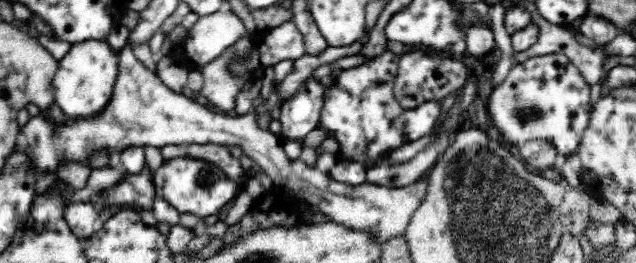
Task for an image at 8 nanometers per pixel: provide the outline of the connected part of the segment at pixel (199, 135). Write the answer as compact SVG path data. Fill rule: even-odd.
M127 42L119 51L119 73L115 81L114 91L109 104L100 111L99 114L91 118L67 118L65 123L56 123L53 119L46 117L31 117L30 121L20 127L19 140L16 147L24 149L22 153L32 162L30 165L35 167L35 179L40 176L59 174L59 171L69 165L76 163L82 167L90 167L91 161L99 155L111 157L114 153L123 153L129 147L155 146L160 148L164 145L186 145L186 144L207 144L216 143L227 148L239 145L243 154L249 156L255 162L255 170L264 171L269 176L274 185L280 187L282 191L289 193L301 200L305 200L309 206L313 206L315 211L329 217L330 222L339 223L350 231L369 233L372 239L379 245L386 243L389 239L404 236L406 228L409 226L411 215L416 207L425 199L427 195L427 178L419 178L415 183L407 187L388 188L380 185L373 185L366 181L361 185L353 186L341 181L335 181L329 173L323 172L315 167L306 165L301 159L291 161L287 158L283 147L283 138L276 136L268 131L263 131L257 125L257 113L250 111L249 115L235 117L225 115L223 112L207 105L206 103L191 101L186 93L177 93L163 83L163 80L146 67L143 62L137 60L132 45Z

